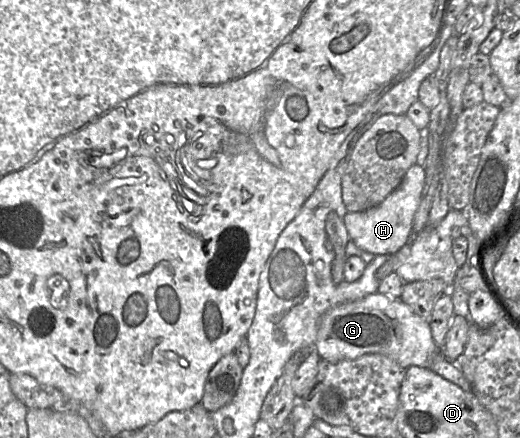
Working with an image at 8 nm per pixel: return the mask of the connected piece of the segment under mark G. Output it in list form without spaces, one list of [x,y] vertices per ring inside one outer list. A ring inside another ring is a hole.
[[[376,292],[357,301],[327,311],[321,318],[315,349],[321,359],[352,360],[364,354],[389,356],[404,369],[415,365],[429,368],[440,349],[434,342],[427,320],[416,314],[400,298]]]

